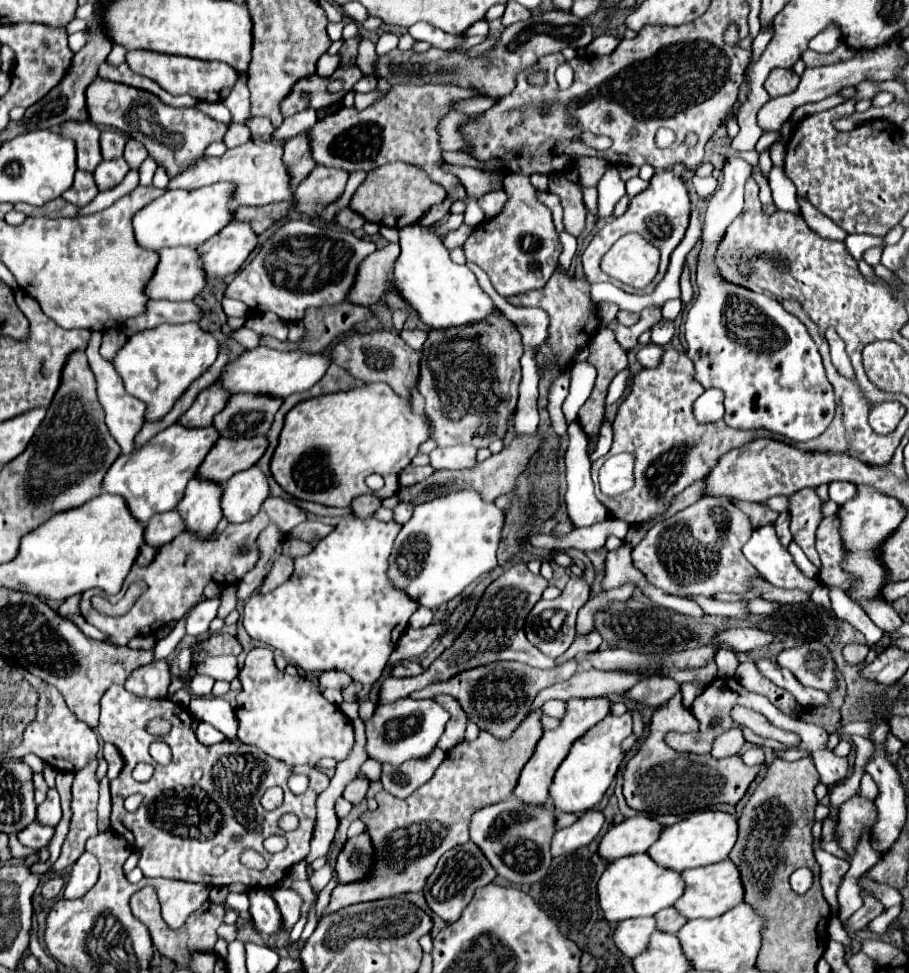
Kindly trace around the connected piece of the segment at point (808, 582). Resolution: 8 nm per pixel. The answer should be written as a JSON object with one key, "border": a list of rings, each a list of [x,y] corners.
{"border":[[[771,524],[761,526],[753,532],[751,540],[743,548],[743,554],[755,566],[755,570],[775,588],[801,590],[811,594],[819,586],[819,580],[801,574],[801,570],[793,562],[793,556],[779,542],[779,536]]]}

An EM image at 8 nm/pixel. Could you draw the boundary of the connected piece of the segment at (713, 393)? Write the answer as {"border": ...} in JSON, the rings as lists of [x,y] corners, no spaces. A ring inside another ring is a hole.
{"border":[[[709,388],[705,390],[697,402],[695,402],[695,418],[699,422],[717,422],[721,420],[725,413],[724,395],[717,388]]]}

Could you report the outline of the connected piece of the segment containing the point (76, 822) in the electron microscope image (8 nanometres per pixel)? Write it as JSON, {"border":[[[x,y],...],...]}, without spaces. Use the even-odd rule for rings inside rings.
{"border":[[[93,758],[85,768],[81,768],[79,772],[75,772],[75,782],[73,782],[73,802],[71,802],[71,808],[73,808],[73,820],[71,820],[71,830],[69,830],[69,836],[65,840],[65,846],[63,846],[63,854],[61,858],[45,872],[45,874],[53,874],[53,872],[61,872],[63,868],[71,866],[76,860],[85,852],[85,846],[87,838],[95,834],[95,820],[97,820],[97,798],[99,798],[99,780],[95,776],[97,772],[97,758]]]}

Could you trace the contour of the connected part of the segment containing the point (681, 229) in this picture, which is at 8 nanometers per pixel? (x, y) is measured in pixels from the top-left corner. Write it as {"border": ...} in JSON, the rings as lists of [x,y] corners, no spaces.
{"border":[[[663,170],[653,174],[653,178],[649,180],[649,188],[643,190],[641,194],[637,194],[635,198],[631,198],[631,204],[627,208],[627,212],[619,218],[613,218],[609,224],[605,224],[589,242],[589,246],[585,248],[585,252],[581,254],[581,262],[583,262],[583,274],[589,282],[611,282],[611,278],[601,270],[601,258],[603,254],[627,232],[637,232],[641,234],[647,242],[653,242],[659,250],[661,250],[661,264],[659,264],[659,276],[655,276],[655,280],[643,288],[643,290],[629,290],[629,294],[651,294],[655,290],[655,286],[663,280],[667,266],[669,266],[669,256],[671,252],[677,248],[677,244],[681,242],[681,238],[685,236],[685,230],[689,226],[689,194],[687,188],[683,184],[683,180],[679,176],[673,174],[673,170]]]}

